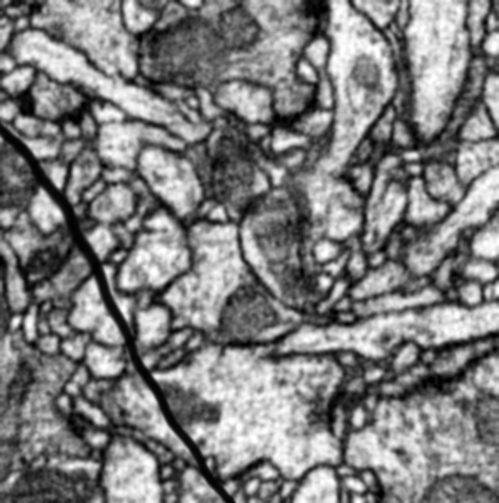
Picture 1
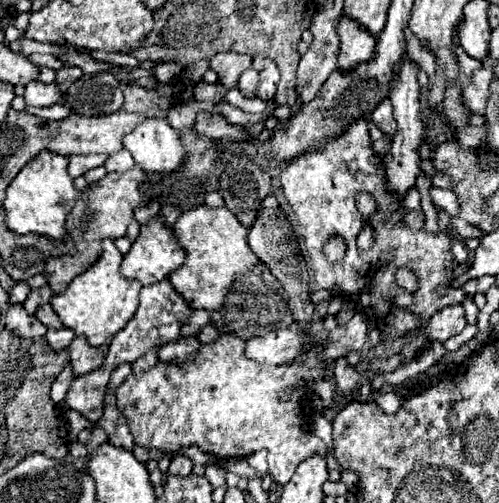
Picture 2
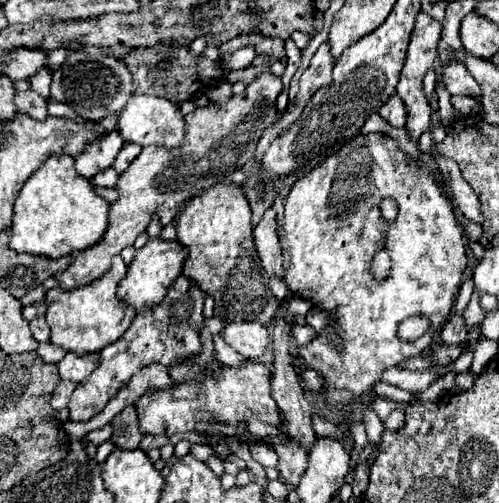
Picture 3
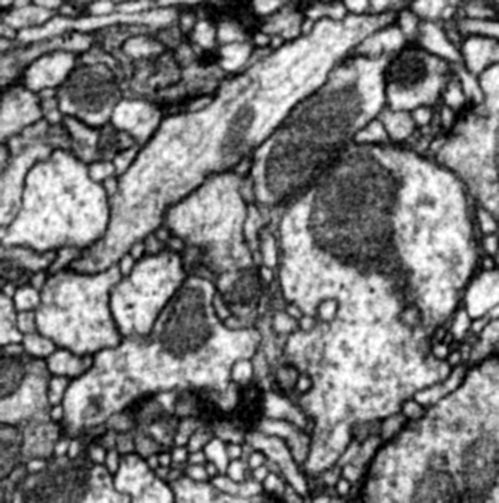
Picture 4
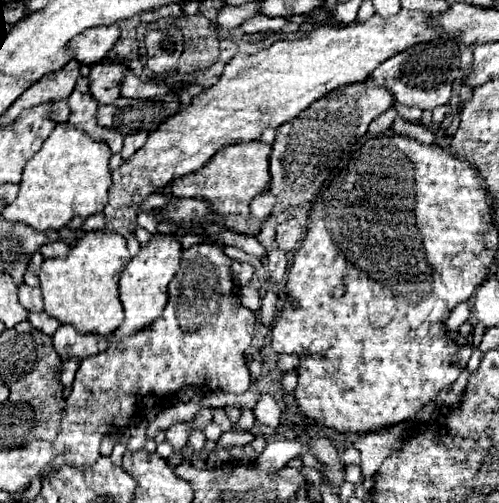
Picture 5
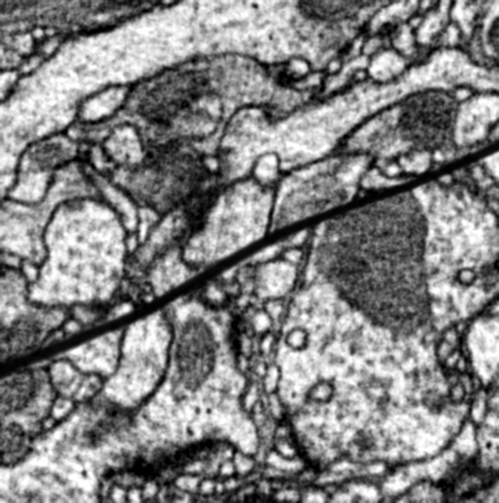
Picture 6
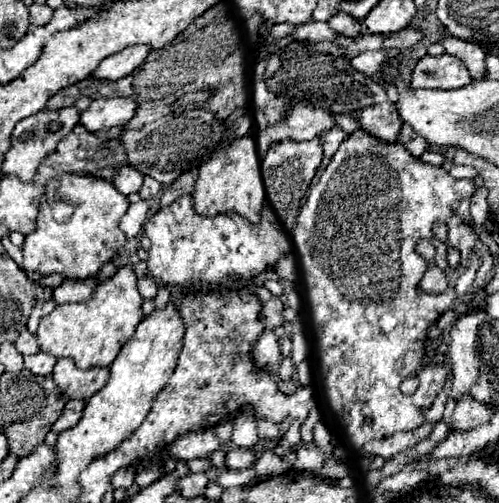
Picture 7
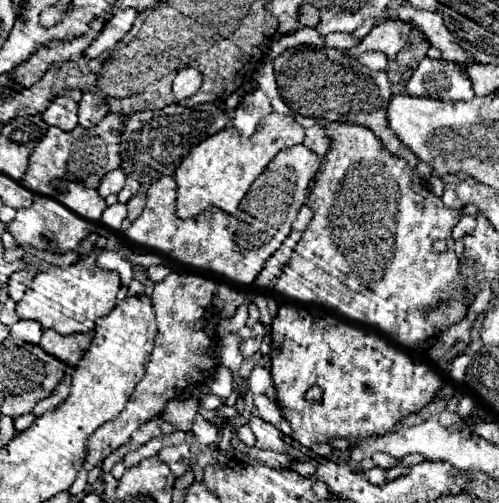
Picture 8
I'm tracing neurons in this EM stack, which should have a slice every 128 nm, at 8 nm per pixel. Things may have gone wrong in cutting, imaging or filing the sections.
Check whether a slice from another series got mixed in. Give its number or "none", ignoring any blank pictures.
none

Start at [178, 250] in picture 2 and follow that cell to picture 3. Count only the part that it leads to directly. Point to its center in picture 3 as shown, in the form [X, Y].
[155, 267]

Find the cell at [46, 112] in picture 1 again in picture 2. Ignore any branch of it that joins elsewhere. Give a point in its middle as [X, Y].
[67, 76]

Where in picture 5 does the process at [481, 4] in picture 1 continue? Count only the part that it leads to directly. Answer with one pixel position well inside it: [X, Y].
[488, 61]

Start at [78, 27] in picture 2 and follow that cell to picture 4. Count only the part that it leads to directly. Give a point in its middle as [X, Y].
[32, 15]

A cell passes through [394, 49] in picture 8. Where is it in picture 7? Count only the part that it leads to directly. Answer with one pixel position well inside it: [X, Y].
[393, 14]

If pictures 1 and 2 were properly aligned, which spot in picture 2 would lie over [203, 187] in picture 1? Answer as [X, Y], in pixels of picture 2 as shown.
[200, 180]

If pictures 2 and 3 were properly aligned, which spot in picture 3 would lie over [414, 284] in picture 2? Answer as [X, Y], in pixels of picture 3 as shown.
[411, 289]

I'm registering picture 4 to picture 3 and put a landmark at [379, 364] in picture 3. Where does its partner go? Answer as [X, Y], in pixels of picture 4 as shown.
[381, 355]

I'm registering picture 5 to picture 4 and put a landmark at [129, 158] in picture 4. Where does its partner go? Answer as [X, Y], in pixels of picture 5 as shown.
[140, 134]

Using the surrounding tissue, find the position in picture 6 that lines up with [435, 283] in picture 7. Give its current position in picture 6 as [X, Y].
[450, 302]

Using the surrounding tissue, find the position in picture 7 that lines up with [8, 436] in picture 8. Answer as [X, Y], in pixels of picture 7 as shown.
[18, 465]

